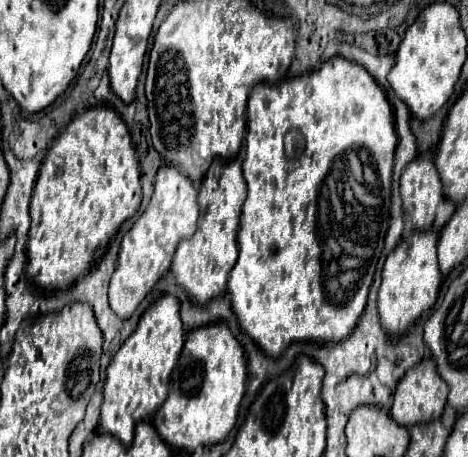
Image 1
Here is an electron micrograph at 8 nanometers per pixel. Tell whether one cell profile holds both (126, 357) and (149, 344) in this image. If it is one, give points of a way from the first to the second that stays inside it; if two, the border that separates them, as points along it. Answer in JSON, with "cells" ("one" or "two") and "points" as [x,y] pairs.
{"cells":"one","points":[[138,356]]}

